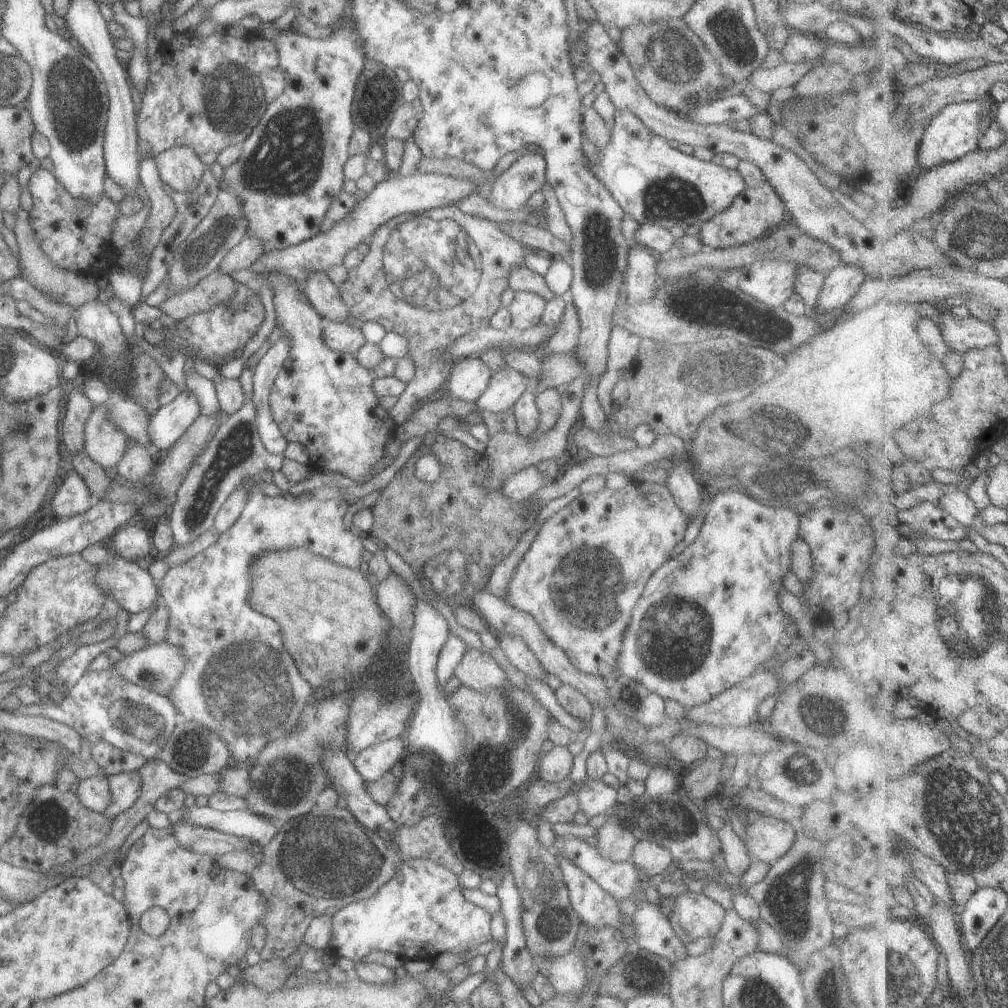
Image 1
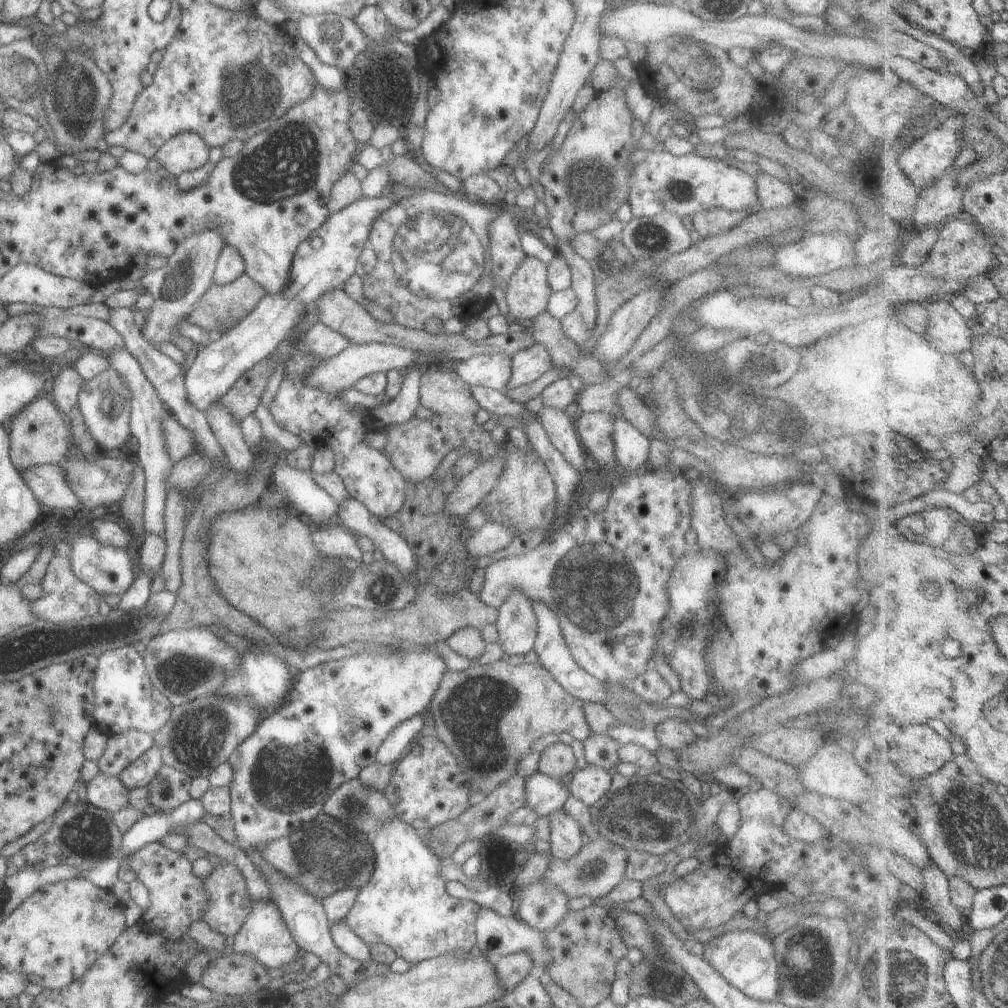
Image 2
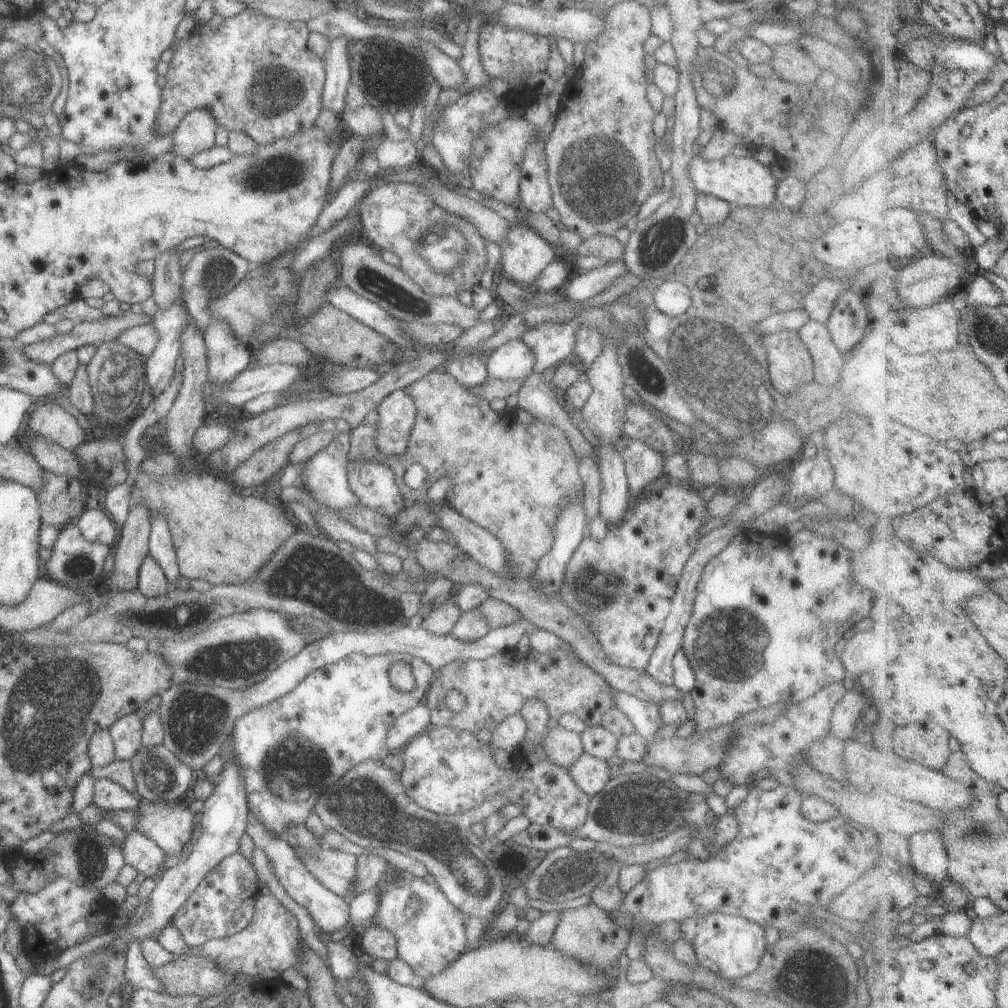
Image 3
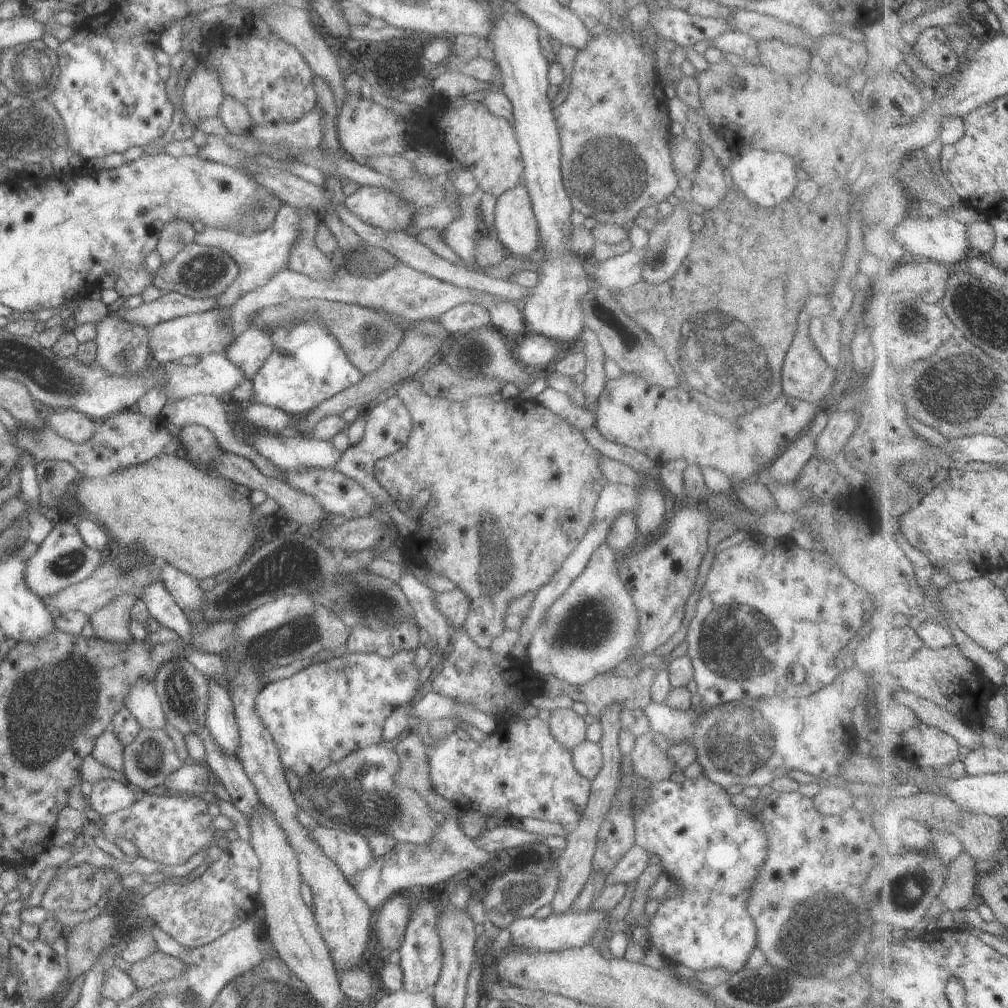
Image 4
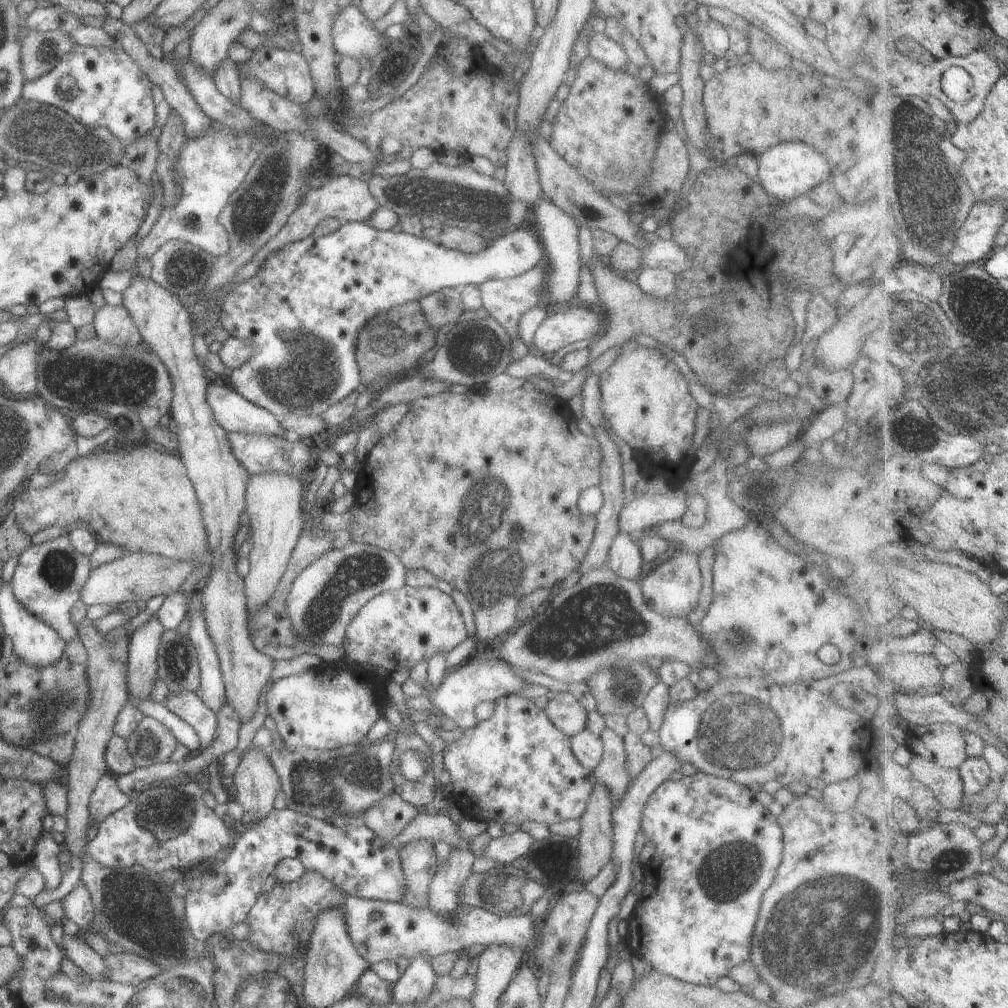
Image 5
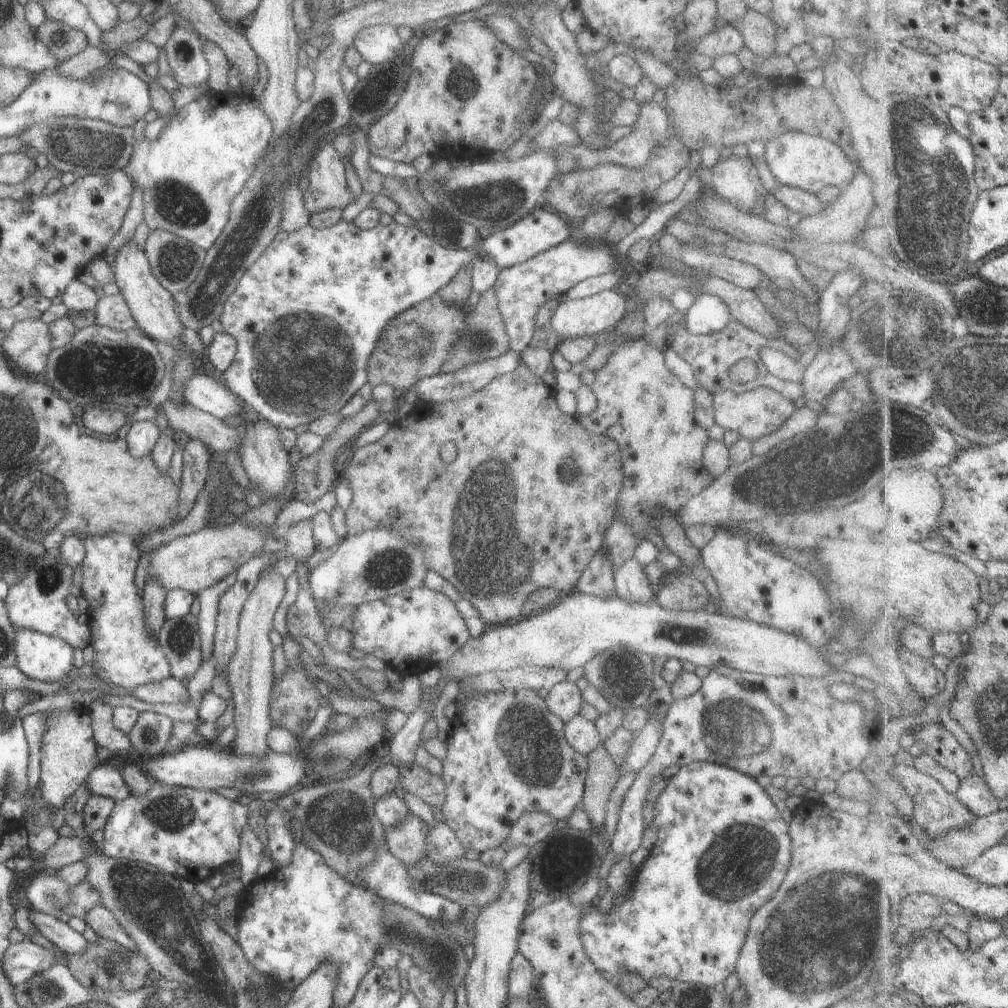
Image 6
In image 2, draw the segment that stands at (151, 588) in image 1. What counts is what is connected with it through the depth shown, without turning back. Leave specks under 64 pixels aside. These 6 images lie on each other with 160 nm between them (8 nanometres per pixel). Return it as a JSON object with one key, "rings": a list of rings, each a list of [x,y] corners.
{"rings":[[[86,532],[72,533],[70,539],[70,551],[68,561],[77,580],[88,584],[96,592],[108,594],[120,594],[127,590],[128,586],[138,575],[138,568],[132,550],[117,548],[111,545],[102,545],[94,539],[94,536]]]}

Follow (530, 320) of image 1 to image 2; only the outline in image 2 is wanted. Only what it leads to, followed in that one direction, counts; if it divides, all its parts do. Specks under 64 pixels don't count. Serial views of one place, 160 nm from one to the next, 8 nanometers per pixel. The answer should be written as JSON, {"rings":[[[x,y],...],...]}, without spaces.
{"rings":[[[525,255],[507,280],[504,296],[508,317],[526,325],[546,310],[551,288],[546,281],[546,264]]]}

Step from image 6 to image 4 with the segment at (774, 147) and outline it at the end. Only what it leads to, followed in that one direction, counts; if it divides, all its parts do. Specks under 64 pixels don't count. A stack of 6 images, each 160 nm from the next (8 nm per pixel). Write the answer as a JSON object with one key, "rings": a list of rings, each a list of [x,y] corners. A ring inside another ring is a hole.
{"rings":[[[751,150],[741,154],[739,158],[731,160],[723,166],[723,174],[728,184],[737,188],[749,202],[755,202],[757,206],[777,206],[781,200],[785,200],[797,178],[795,178],[795,166],[789,156],[781,152],[761,152],[761,150]],[[729,168],[729,170],[727,170]]]}

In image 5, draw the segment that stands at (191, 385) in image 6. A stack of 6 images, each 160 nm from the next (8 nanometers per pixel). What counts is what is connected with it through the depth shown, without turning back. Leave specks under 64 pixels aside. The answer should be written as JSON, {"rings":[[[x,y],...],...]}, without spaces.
{"rings":[[[225,381],[206,386],[206,401],[217,424],[226,432],[283,437],[280,422],[267,410],[237,394]]]}

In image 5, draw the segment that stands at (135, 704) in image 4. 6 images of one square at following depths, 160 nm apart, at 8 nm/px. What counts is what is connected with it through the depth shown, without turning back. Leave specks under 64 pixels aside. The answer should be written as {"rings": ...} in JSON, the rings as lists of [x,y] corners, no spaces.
{"rings":[[[151,615],[134,630],[128,640],[126,684],[129,697],[150,699],[151,684],[156,676],[158,644],[164,626]]]}

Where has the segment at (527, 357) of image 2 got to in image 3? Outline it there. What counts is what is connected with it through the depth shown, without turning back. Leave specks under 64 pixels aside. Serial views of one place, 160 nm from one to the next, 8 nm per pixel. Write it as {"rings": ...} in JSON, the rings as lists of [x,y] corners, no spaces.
{"rings":[[[543,322],[535,328],[529,328],[521,340],[535,356],[531,374],[542,374],[563,360],[569,352],[576,350],[575,329],[568,323]]]}

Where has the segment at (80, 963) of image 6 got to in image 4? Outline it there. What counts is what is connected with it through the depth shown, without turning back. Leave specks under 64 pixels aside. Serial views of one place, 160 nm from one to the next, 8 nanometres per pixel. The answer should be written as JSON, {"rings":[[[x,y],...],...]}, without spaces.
{"rings":[[[155,950],[141,960],[132,962],[123,971],[130,976],[137,989],[144,989],[159,981],[178,977],[185,967],[175,957]]]}

